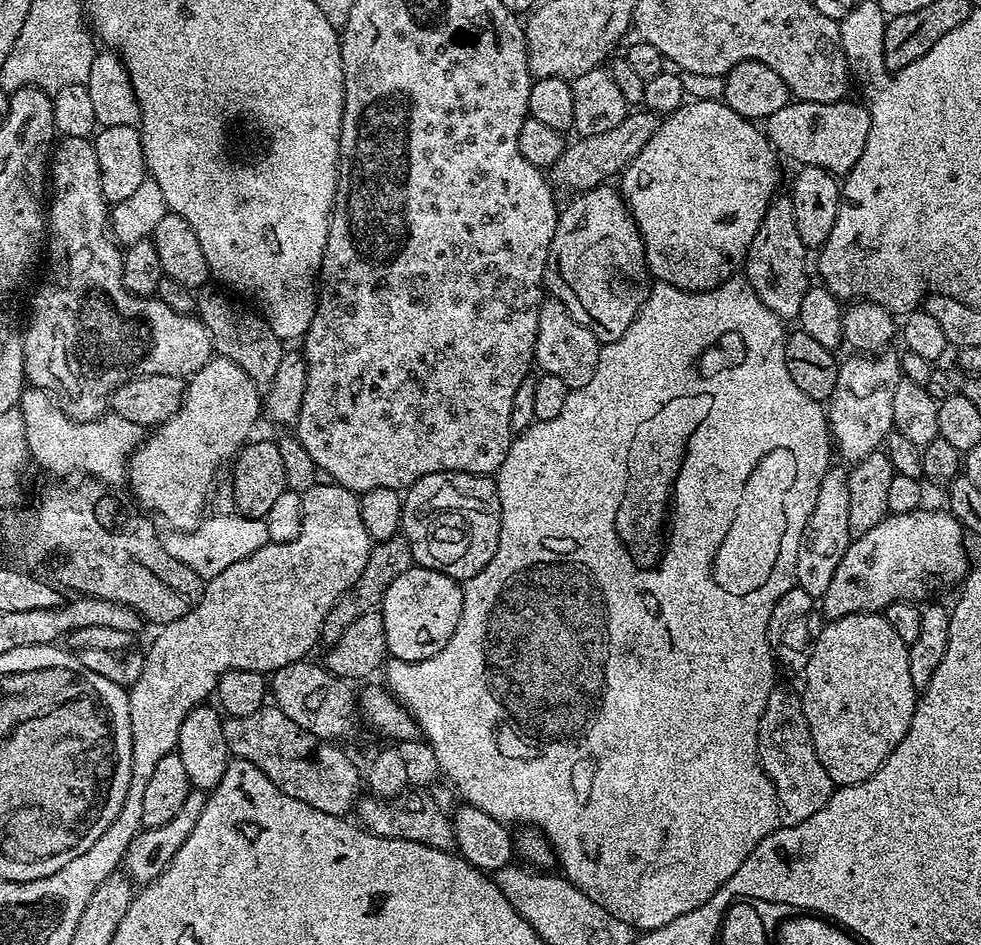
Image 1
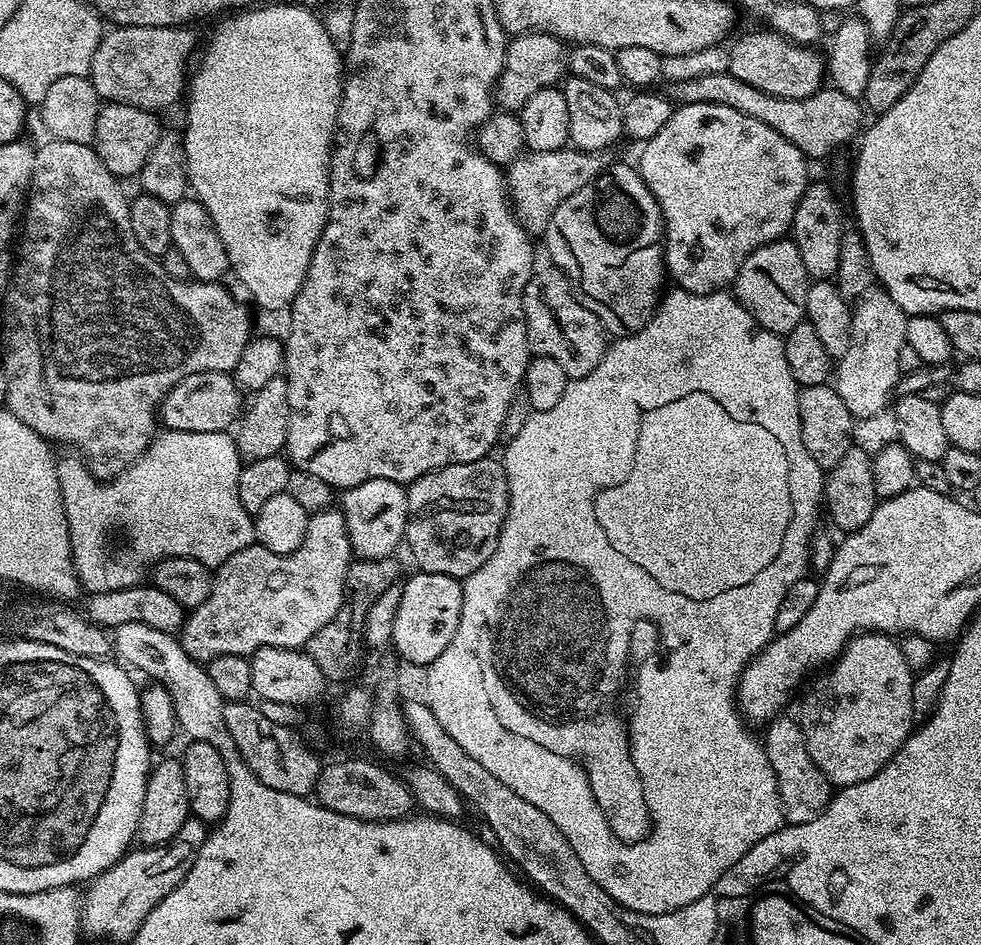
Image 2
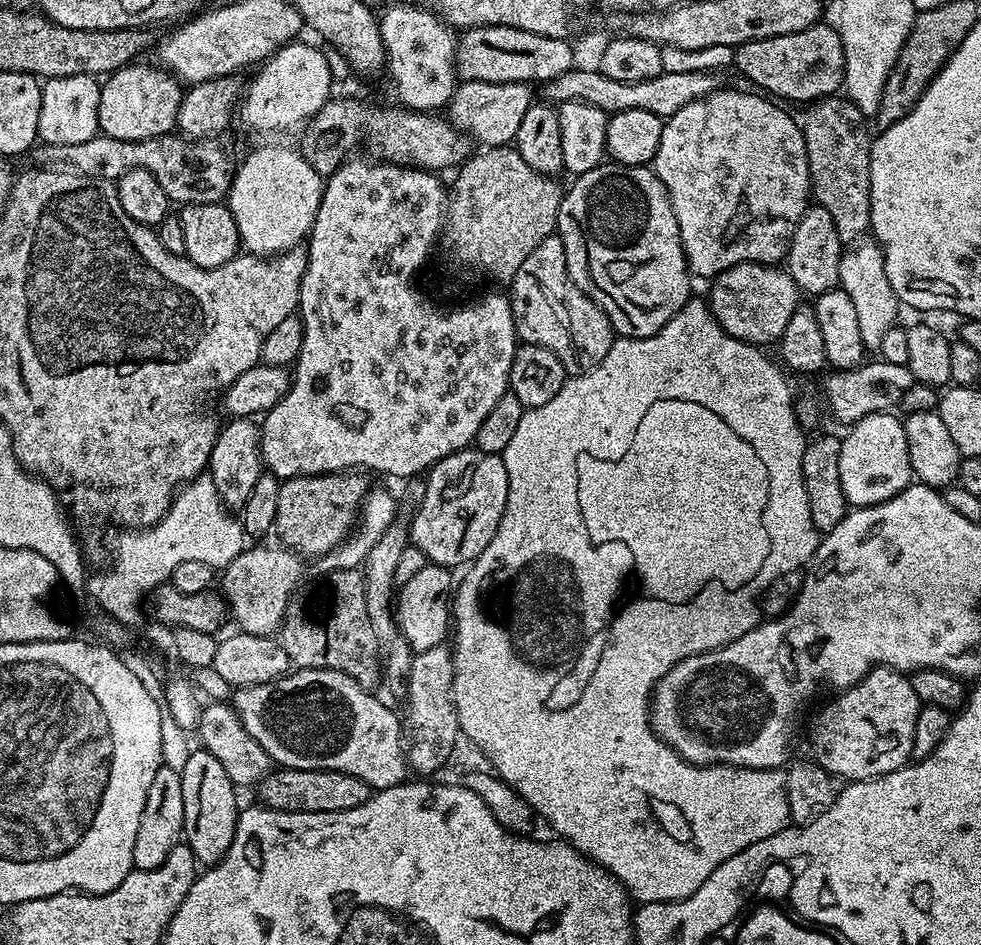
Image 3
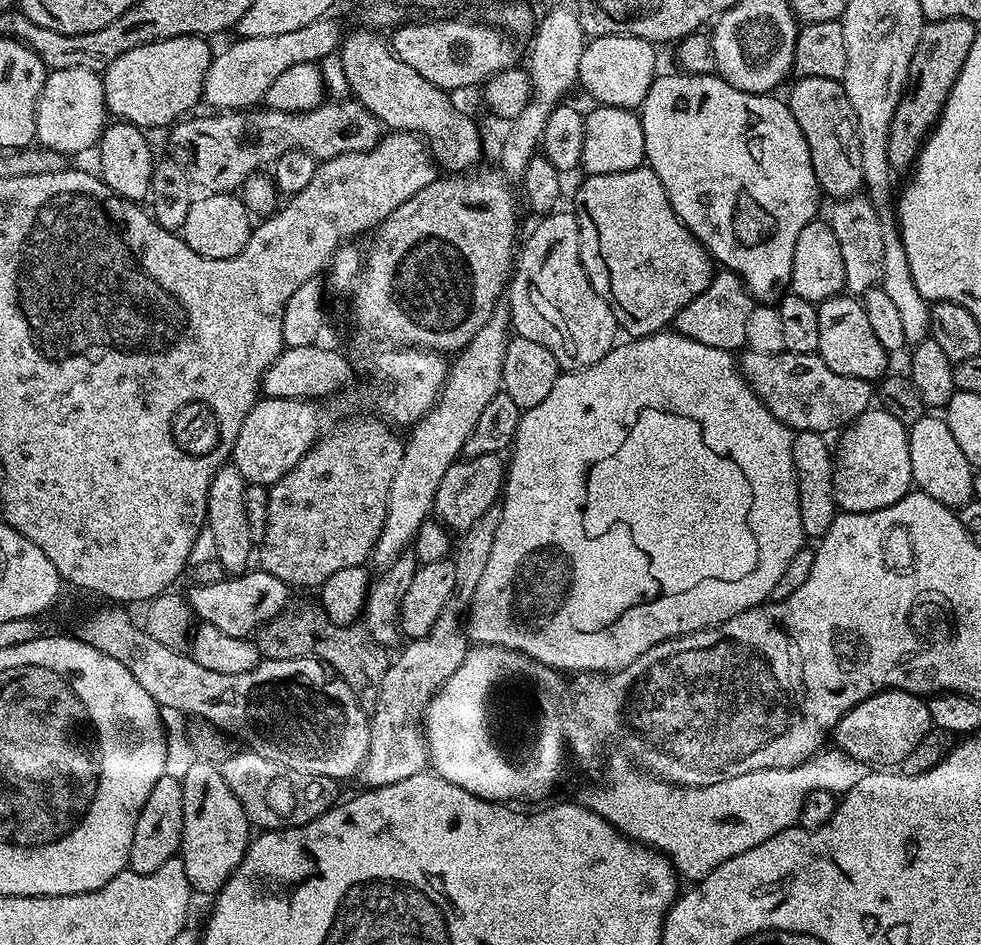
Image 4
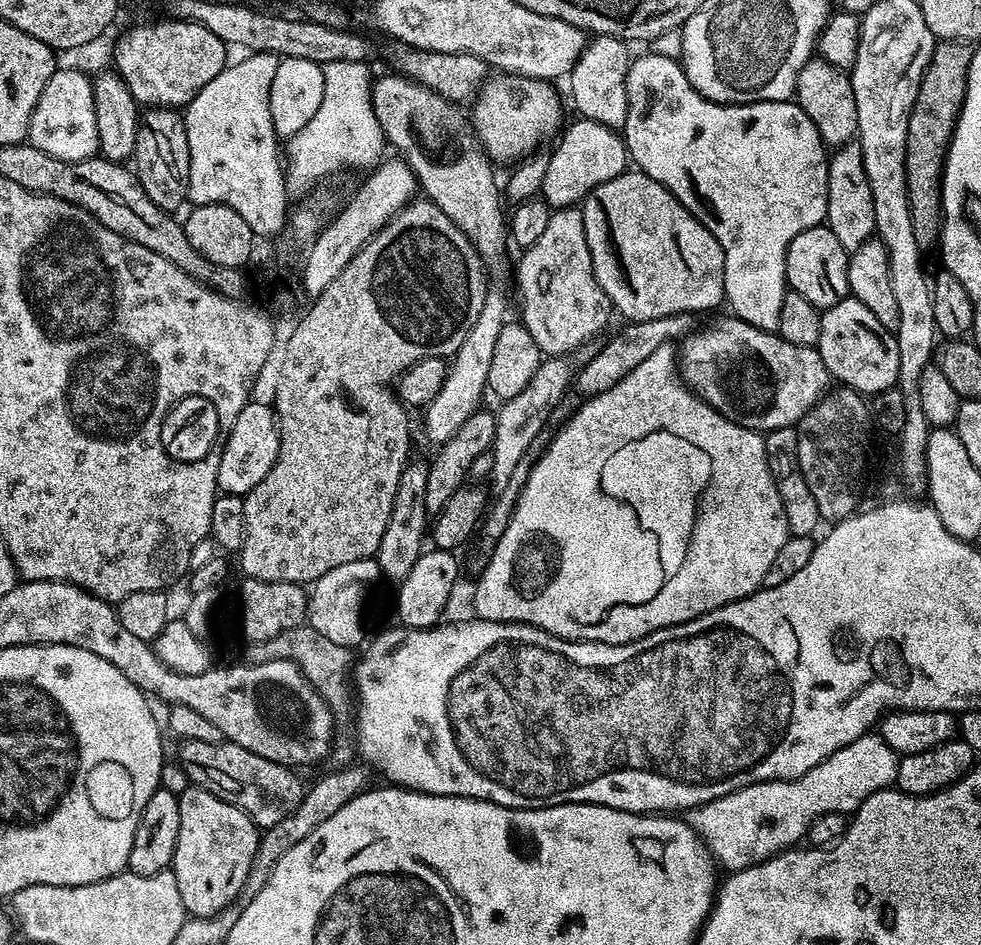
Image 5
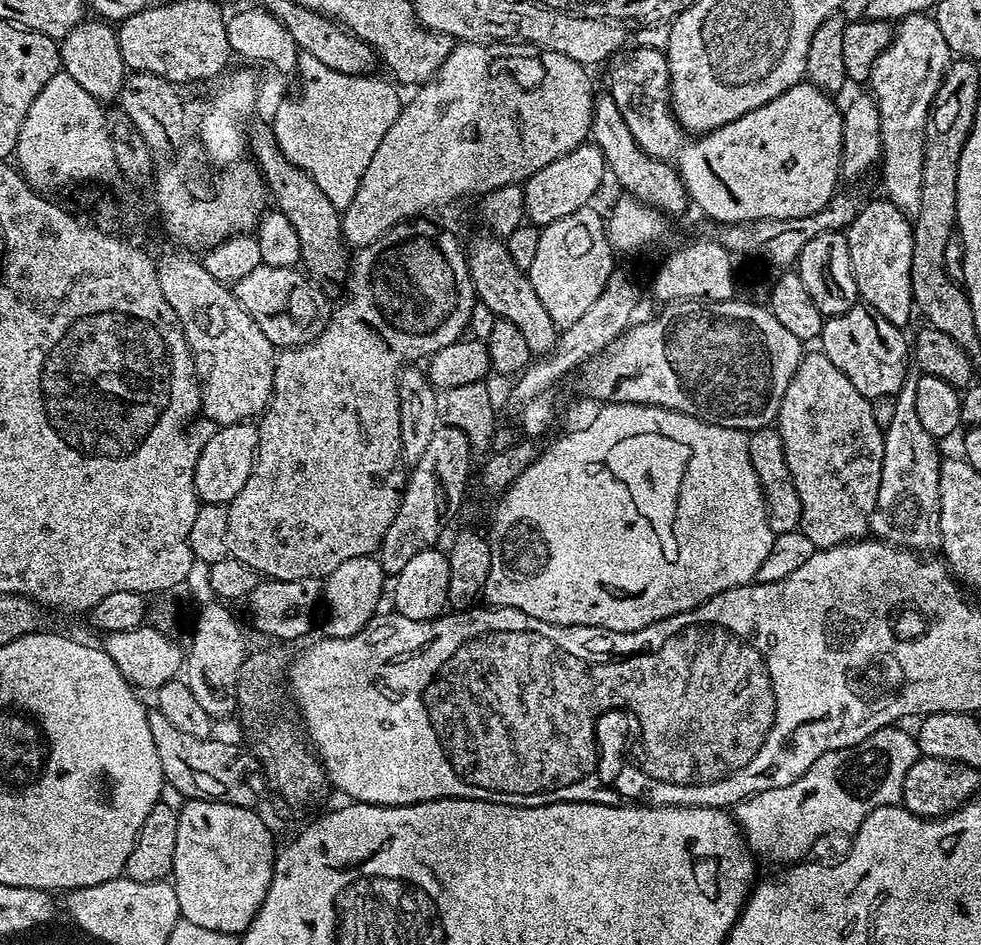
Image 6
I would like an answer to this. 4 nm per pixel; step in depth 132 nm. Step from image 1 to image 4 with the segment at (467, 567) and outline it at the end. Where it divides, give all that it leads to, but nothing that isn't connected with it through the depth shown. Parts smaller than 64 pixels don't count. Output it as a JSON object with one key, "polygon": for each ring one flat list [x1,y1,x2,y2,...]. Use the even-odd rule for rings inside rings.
{"polygon":[[490,454,457,459,450,470,446,470,442,486,438,486,435,519,453,533,463,534,470,526,474,526,474,522,478,522,478,518,482,518,482,514,497,507,506,479,506,464,500,459,499,455]]}

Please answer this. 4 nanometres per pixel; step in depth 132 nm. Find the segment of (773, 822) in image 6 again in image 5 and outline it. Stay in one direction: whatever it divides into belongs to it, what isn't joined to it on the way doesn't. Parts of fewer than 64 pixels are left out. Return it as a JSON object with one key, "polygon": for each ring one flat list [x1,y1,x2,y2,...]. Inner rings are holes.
{"polygon":[[869,734,862,738,858,738,854,742,850,742,850,746,842,746,842,750,834,750,834,754,830,754,830,758,826,758,822,762,818,762,818,766,814,766,814,770,806,770,806,774,802,774,796,780,767,780,761,784,751,784,745,788,734,790,722,798,714,798,710,802,701,804,699,808,691,809,691,811,687,813,686,823,688,823,692,829,700,835,700,840,708,848,708,851,711,852,712,859,716,861,717,865,719,865,723,871,725,868,725,873,731,874,738,870,746,870,750,866,766,862,771,858,771,856,777,856,778,853,787,852,789,848,799,845,801,841,807,837,808,827,811,826,811,824,813,824,819,816,825,816,831,812,851,814,855,812,857,808,862,806,862,802,866,802,866,798,870,798,870,794,891,789,896,783,896,775,898,774,899,765,900,756,897,752,895,752,894,749,878,734]]}

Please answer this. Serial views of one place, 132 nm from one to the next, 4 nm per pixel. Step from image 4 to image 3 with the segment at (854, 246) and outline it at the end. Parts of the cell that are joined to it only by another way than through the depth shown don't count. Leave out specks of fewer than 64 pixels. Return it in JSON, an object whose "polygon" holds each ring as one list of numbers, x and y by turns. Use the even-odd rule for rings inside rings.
{"polygon":[[865,238,841,256,838,287,850,294,850,302,854,302,854,311,858,313,858,326,865,349,880,349,886,330,897,327,896,315,902,312,902,305,894,294,894,286,890,286,890,278,886,278,884,252,875,239]]}

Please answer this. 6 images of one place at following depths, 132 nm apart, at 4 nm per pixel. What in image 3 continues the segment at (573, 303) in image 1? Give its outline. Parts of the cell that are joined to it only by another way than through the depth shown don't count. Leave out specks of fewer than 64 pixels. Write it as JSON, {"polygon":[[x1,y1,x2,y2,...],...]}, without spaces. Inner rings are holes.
{"polygon":[[615,162,599,164,594,170,575,177,571,183,572,185,567,185,564,197,560,203,560,209,556,215,556,232,560,237,562,246,566,250,566,266,568,267,570,278,604,311,606,318,612,324,612,331,617,337,637,340,638,338,653,336,655,332,662,330,662,326,666,326,666,322,670,322,670,318,674,318,674,314,678,314,678,310,682,310,682,306,687,304,693,295,692,283,694,283,694,280,690,275,688,260,684,256,682,238,678,230,678,218,674,218,674,206,670,202,666,186,658,179,651,167,631,168,625,164]]}

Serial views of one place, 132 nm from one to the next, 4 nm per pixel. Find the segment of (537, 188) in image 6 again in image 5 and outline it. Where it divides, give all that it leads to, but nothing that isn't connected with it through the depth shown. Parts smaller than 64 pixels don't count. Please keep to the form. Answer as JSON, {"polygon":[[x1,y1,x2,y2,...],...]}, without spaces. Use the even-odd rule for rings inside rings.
{"polygon":[[576,118,570,124,559,133,560,142,556,150,551,151,550,166,546,168,546,178,542,178,540,187,542,199,554,210,579,205,592,189,602,186,602,182,610,182,610,178,618,178,630,164,628,148,617,129,583,118]]}

